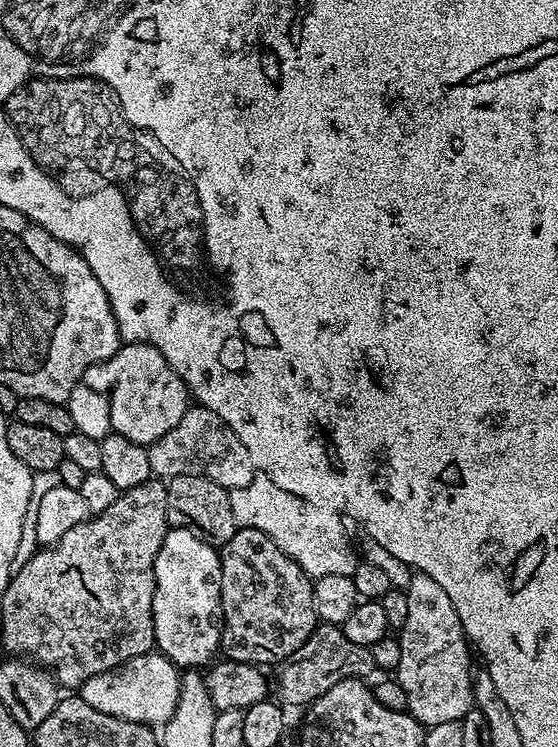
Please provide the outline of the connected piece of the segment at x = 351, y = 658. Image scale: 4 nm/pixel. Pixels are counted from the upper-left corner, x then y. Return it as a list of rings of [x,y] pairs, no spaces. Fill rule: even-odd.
[[[320,622],[310,634],[310,638],[306,638],[306,642],[302,642],[302,646],[294,650],[294,654],[283,660],[278,671],[280,673],[276,676],[276,682],[274,678],[274,688],[280,691],[279,703],[289,709],[303,709],[313,704],[322,694],[326,694],[326,690],[330,690],[330,686],[338,682],[368,678],[368,675],[374,672],[372,649],[350,642],[343,627]]]

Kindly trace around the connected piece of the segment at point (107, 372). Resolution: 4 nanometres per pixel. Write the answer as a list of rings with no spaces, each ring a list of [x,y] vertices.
[[[125,343],[110,359],[85,370],[82,382],[90,386],[90,390],[108,393],[112,431],[122,434],[122,438],[130,438],[130,442],[145,446],[162,438],[166,430],[174,430],[174,426],[178,426],[182,414],[186,414],[190,406],[190,393],[182,378],[172,369],[170,362],[166,362],[166,358],[162,358],[162,354],[149,344]]]

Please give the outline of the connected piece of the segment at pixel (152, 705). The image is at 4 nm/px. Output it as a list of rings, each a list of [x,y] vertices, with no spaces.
[[[153,650],[138,654],[138,658],[130,658],[102,674],[94,674],[94,678],[86,678],[78,695],[86,706],[94,706],[94,710],[102,710],[102,714],[149,726],[163,726],[178,706],[181,679],[181,669],[161,652]]]

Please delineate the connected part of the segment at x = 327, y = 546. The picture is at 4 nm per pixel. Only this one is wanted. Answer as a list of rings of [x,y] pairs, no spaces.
[[[258,474],[252,479],[249,486],[231,489],[228,496],[239,527],[262,530],[284,554],[298,562],[304,572],[314,580],[318,577],[329,577],[330,574],[352,576],[360,563],[357,549],[354,550],[348,536],[347,521],[328,505],[314,504],[308,499],[298,498],[297,495],[274,485],[268,476],[263,474]]]

